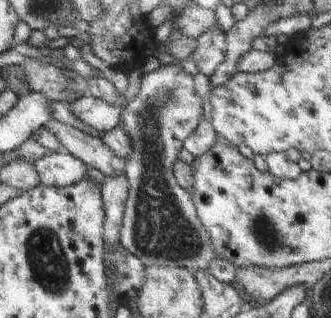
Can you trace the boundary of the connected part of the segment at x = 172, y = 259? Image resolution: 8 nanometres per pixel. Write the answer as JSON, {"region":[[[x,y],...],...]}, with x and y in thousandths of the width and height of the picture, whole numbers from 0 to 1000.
{"region":[[[538,201],[483,204],[477,217],[435,233],[420,292],[372,340],[360,396],[393,428],[405,478],[381,497],[393,604],[363,717],[363,761],[387,792],[417,805],[441,840],[483,833],[631,855],[634,818],[665,811],[647,786],[628,723],[601,704],[604,679],[592,642],[580,635],[580,610],[544,585],[526,547],[526,522],[544,503],[538,478],[559,465],[556,447],[598,409],[610,381],[610,308],[586,280],[586,245]]]}

